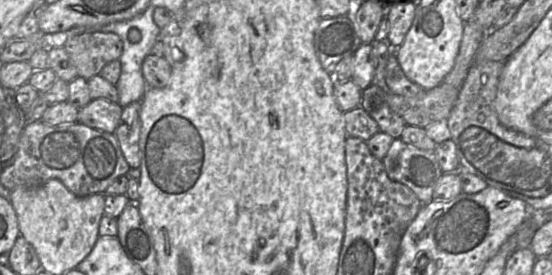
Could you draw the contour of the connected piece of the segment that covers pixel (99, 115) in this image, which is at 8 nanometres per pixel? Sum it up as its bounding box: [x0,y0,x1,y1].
[76,98,123,133]

